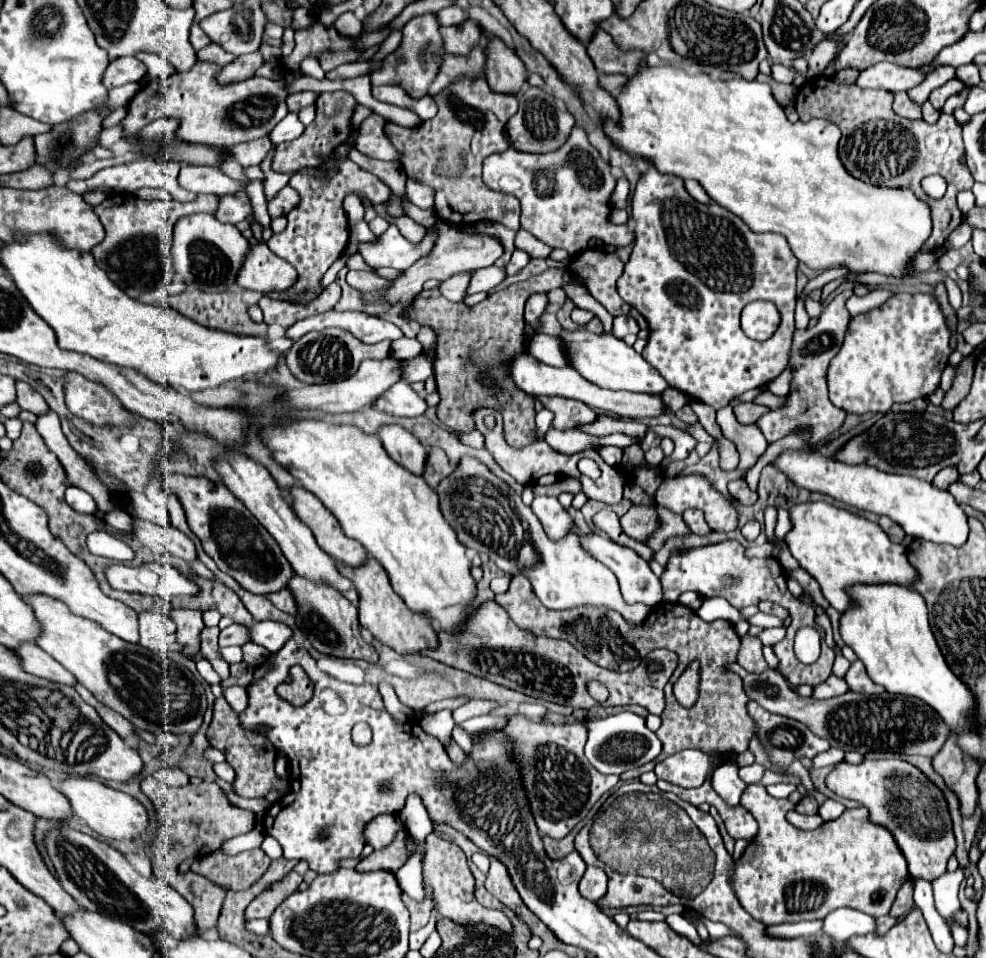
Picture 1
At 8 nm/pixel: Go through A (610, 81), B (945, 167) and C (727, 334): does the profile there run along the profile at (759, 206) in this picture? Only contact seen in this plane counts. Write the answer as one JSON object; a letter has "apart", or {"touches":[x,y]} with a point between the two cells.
{"A":{"touches":[622,87]},"B":{"touches":[870,183]},"C":{"touches":[756,231]}}

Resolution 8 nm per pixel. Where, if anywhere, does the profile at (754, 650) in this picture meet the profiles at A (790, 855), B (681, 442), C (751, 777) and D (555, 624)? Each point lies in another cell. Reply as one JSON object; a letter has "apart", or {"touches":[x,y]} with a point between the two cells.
{"A":"apart","B":"apart","C":"apart","D":{"touches":[738,649]}}

